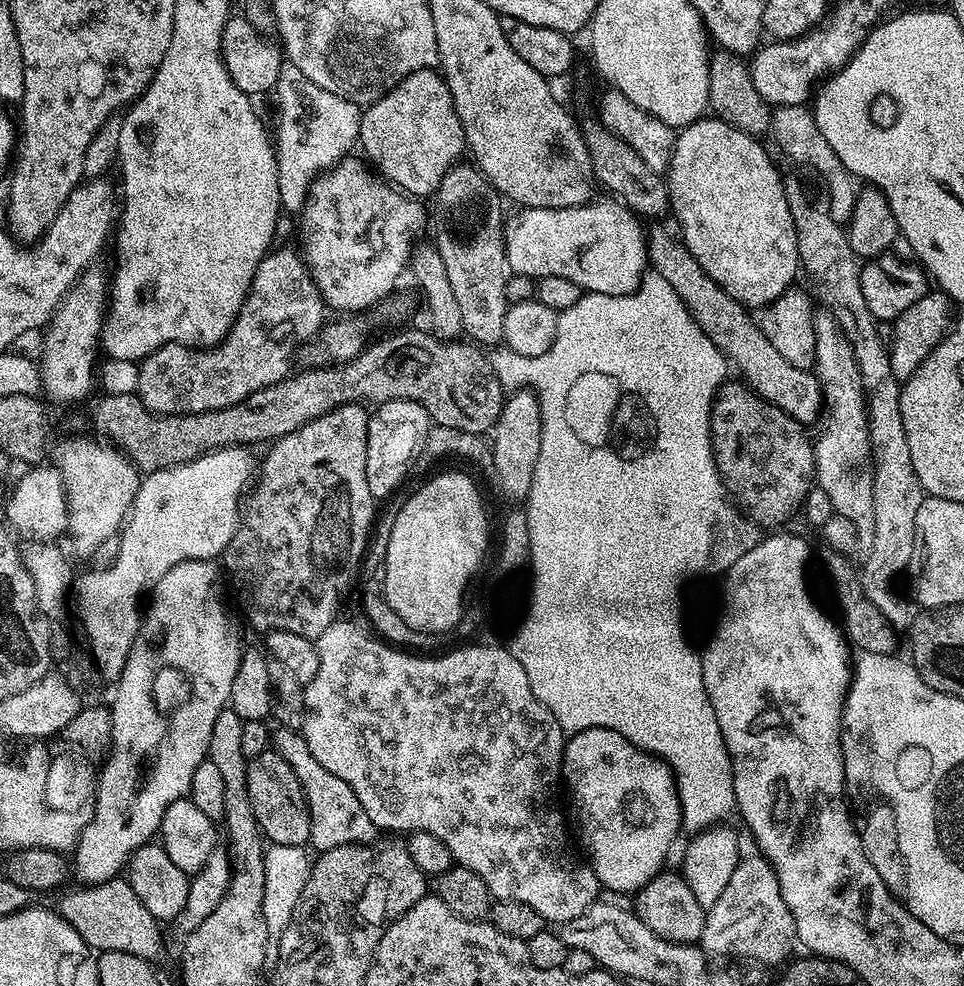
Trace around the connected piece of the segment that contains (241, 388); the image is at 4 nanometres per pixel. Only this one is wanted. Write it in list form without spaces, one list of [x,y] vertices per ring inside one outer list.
[[[278,248],[269,251],[258,266],[246,302],[223,342],[215,344],[213,348],[187,348],[184,344],[167,344],[139,361],[140,373],[135,395],[140,397],[149,410],[160,416],[193,416],[222,410],[250,398],[250,394],[266,386],[274,386],[279,380],[288,379],[293,371],[292,359],[296,356],[296,348],[310,343],[319,334],[320,327],[324,324],[326,305],[318,286],[312,281],[312,274],[303,255],[297,249],[295,252],[292,248]]]

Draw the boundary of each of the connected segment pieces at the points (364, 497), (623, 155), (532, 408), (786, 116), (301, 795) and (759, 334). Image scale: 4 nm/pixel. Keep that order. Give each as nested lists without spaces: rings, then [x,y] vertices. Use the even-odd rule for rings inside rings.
[[[347,404],[338,406],[322,418],[314,418],[314,422],[306,422],[298,430],[286,434],[281,440],[275,441],[272,448],[264,458],[264,465],[259,465],[258,479],[247,497],[242,508],[242,519],[240,528],[234,534],[230,546],[225,550],[222,557],[222,568],[225,573],[232,575],[232,584],[236,587],[236,596],[240,599],[240,604],[244,607],[244,616],[260,631],[260,634],[277,632],[278,630],[290,630],[290,634],[302,634],[306,638],[315,640],[338,618],[336,612],[340,608],[340,595],[348,588],[348,583],[352,580],[352,575],[356,572],[356,567],[361,567],[365,559],[365,549],[369,545],[370,533],[374,527],[374,501],[370,494],[370,482],[366,482],[366,442],[368,441],[368,422],[370,412],[364,404]]]
[[[593,122],[589,128],[583,129],[584,141],[588,144],[590,158],[594,166],[597,185],[604,188],[605,193],[611,194],[615,199],[631,208],[637,216],[647,218],[660,218],[663,212],[669,211],[668,182],[661,173],[650,170],[642,158],[638,158],[636,151],[622,138],[615,136],[609,128],[599,122]]]
[[[530,388],[513,391],[502,406],[494,431],[490,436],[495,479],[500,480],[500,488],[512,500],[527,501],[530,486],[534,482],[534,470],[538,462],[538,450],[542,446],[542,414],[535,392]]]
[[[782,104],[773,107],[770,132],[773,137],[776,135],[777,146],[786,155],[793,156],[800,164],[809,164],[820,175],[821,182],[828,187],[826,209],[830,217],[840,225],[847,225],[849,218],[854,214],[858,184],[852,173],[846,170],[846,166],[842,166],[838,154],[834,154],[830,142],[822,138],[822,130],[818,130],[816,119],[812,117],[811,107],[804,104]]]
[[[269,750],[248,761],[246,794],[250,794],[250,810],[254,810],[254,818],[265,841],[282,846],[304,846],[309,843],[311,816],[306,794],[294,769],[279,752]]]
[[[651,223],[646,230],[648,238],[648,261],[660,277],[670,282],[675,293],[698,322],[698,326],[718,350],[741,372],[753,392],[761,400],[780,408],[805,426],[819,421],[824,408],[824,392],[820,389],[820,379],[815,371],[790,366],[777,348],[766,338],[759,323],[749,309],[728,294],[708,274],[698,260],[690,254],[683,241],[673,236],[660,223]],[[651,224],[654,224],[651,226]],[[752,316],[752,318],[751,318]]]

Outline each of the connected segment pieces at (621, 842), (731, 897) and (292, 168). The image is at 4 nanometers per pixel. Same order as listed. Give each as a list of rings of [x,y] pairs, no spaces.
[[[587,728],[581,732],[571,733],[567,737],[564,746],[562,776],[566,781],[567,791],[568,788],[572,791],[572,804],[576,807],[576,824],[580,827],[581,838],[584,839],[585,849],[583,848],[583,851],[586,853],[586,859],[591,864],[594,874],[599,878],[601,885],[610,892],[621,894],[627,894],[627,892],[635,894],[639,892],[642,886],[646,886],[646,882],[650,882],[650,878],[654,878],[665,867],[664,859],[667,858],[668,851],[671,850],[672,843],[676,840],[676,835],[681,835],[682,832],[680,799],[676,789],[676,777],[672,775],[672,771],[668,769],[667,764],[663,760],[659,760],[657,756],[651,756],[649,752],[643,752],[641,748],[635,748],[629,740],[622,738],[622,734],[618,734],[609,728]]]
[[[759,854],[741,859],[734,874],[730,874],[730,882],[726,882],[726,890],[718,894],[718,902],[705,911],[704,917],[706,926],[699,947],[713,957],[737,956],[760,964],[783,965],[793,955],[792,947],[798,944],[794,918],[790,906],[786,906],[786,898],[782,898],[776,871],[770,861]]]
[[[287,62],[281,65],[275,96],[280,110],[278,130],[274,132],[280,205],[285,213],[298,214],[303,211],[316,177],[339,163],[357,145],[362,110],[348,99],[310,82],[296,66]]]

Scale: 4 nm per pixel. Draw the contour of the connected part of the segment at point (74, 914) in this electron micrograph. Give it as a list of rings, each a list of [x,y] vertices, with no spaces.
[[[117,878],[114,880],[107,880],[101,884],[90,884],[87,886],[77,887],[77,892],[68,892],[60,900],[60,905],[58,905],[58,911],[60,917],[66,921],[71,928],[78,930],[78,934],[84,941],[88,943],[89,948],[95,950],[97,953],[109,952],[110,950],[122,950],[126,954],[138,954],[138,958],[146,958],[153,962],[159,961],[159,956],[164,952],[164,936],[160,933],[160,928],[162,928],[161,921],[154,918],[154,914],[150,914],[150,910],[146,910],[146,906],[142,906],[142,898],[138,898],[138,894],[134,894],[134,890],[129,886],[127,879]]]

